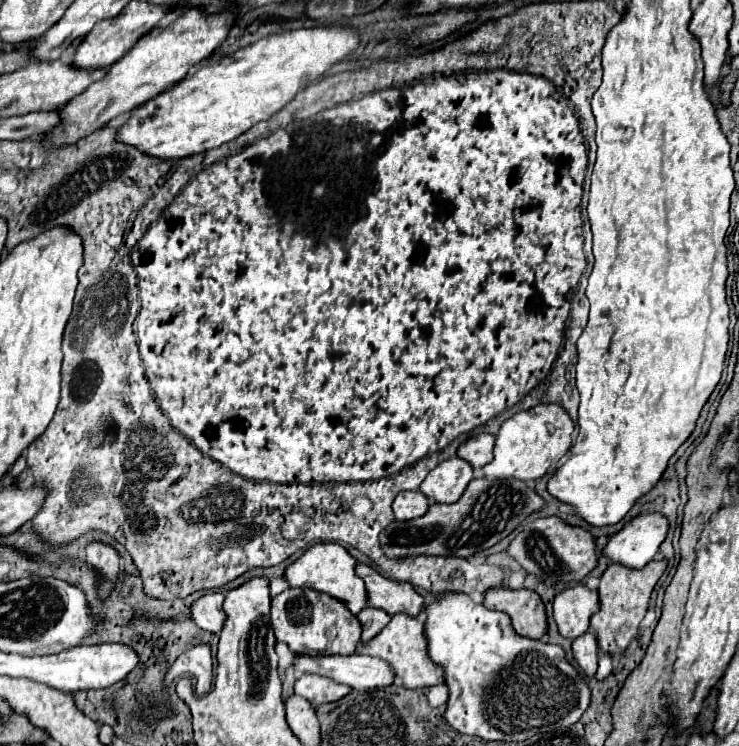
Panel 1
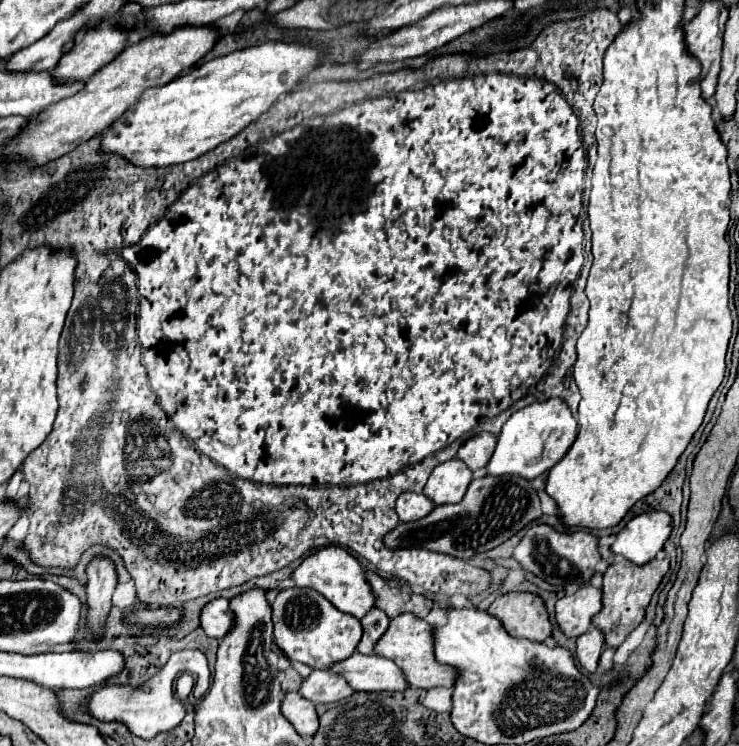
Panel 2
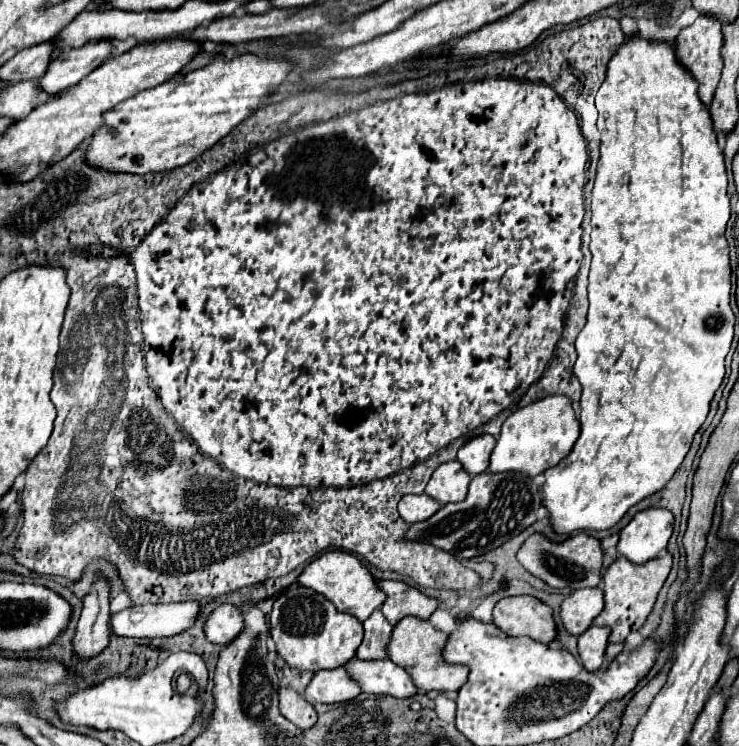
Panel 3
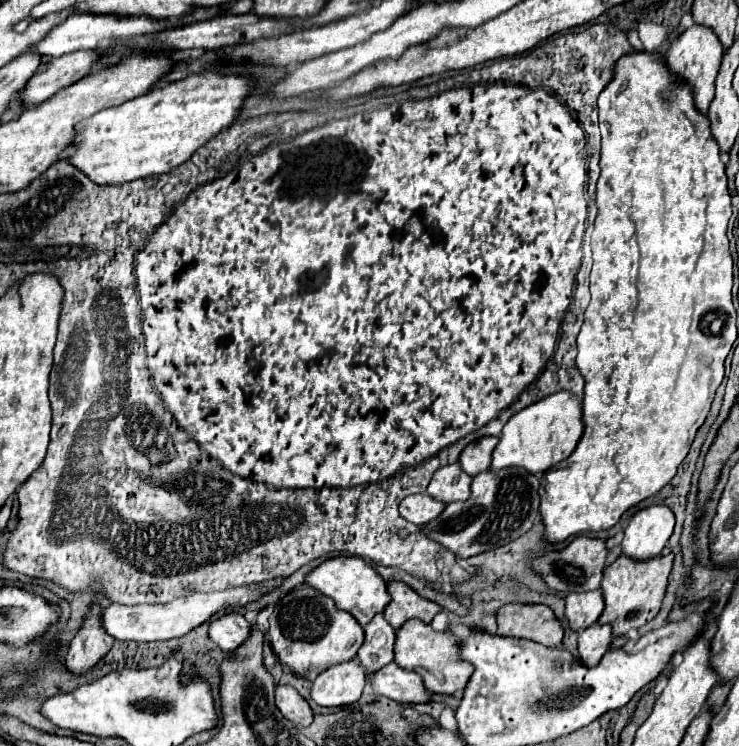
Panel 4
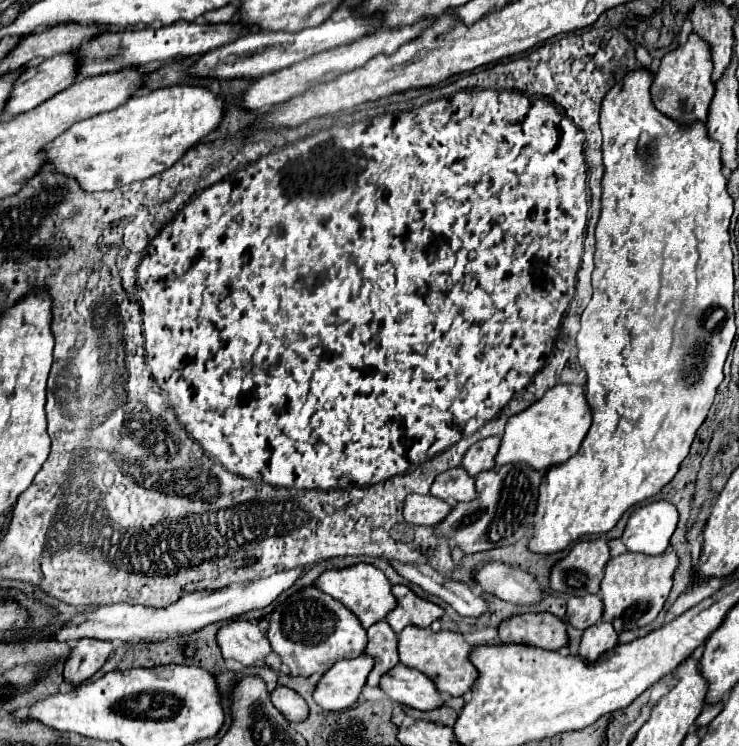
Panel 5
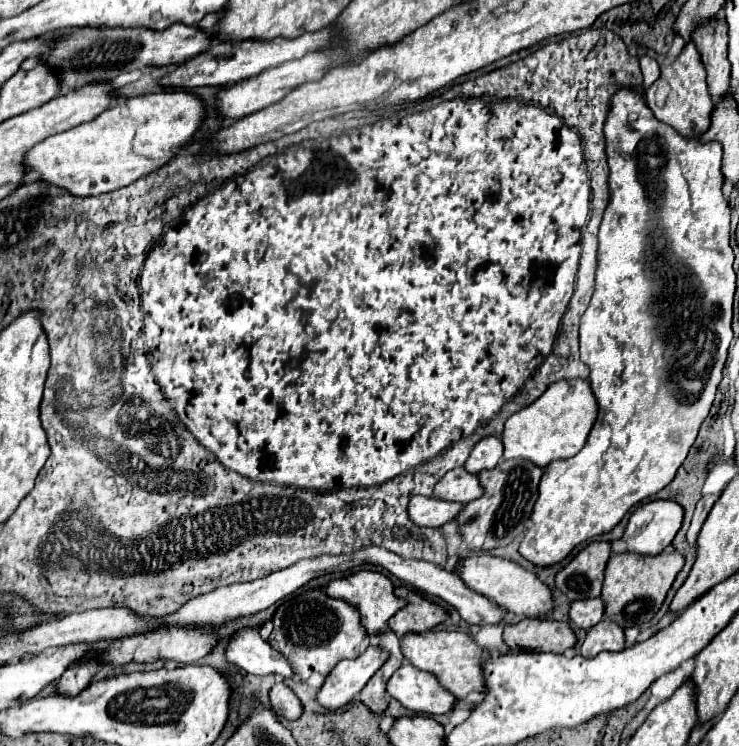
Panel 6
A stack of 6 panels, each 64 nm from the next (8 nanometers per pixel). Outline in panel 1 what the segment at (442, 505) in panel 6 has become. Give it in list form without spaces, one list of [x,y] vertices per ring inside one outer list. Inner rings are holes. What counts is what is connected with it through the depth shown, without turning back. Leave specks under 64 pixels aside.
[[[408,490],[408,492],[400,492],[394,498],[392,510],[396,520],[412,520],[412,518],[420,518],[422,514],[426,514],[430,502],[428,498],[418,492],[418,490]]]

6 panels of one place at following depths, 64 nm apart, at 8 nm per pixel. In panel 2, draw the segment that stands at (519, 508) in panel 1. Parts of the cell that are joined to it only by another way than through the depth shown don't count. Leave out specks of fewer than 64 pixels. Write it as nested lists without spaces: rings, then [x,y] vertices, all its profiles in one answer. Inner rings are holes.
[[[484,476],[470,482],[468,492],[460,504],[442,504],[416,522],[400,522],[384,536],[384,544],[390,550],[420,548],[468,560],[474,554],[492,550],[506,542],[528,522],[540,516],[540,500],[528,480],[520,476]]]

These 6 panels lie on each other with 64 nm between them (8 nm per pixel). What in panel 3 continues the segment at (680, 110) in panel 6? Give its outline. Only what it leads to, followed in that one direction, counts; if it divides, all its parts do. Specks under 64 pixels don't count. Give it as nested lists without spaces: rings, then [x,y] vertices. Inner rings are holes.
[[[698,16],[698,20],[692,26],[684,28],[676,36],[676,54],[678,54],[678,60],[700,82],[698,96],[700,96],[700,100],[706,106],[712,102],[712,96],[714,96],[718,80],[720,80],[720,70],[722,70],[720,48],[722,48],[722,28],[720,28],[720,20],[712,20],[712,16]]]

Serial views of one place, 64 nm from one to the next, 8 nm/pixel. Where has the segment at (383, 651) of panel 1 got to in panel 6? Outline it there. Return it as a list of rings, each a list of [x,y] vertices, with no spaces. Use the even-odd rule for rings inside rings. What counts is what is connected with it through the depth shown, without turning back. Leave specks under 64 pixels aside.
[[[426,632],[426,634],[404,634],[402,638],[402,652],[404,658],[416,666],[418,670],[426,670],[434,674],[448,692],[452,692],[456,698],[466,698],[470,692],[482,692],[484,690],[484,678],[480,670],[482,650],[470,640],[464,632]]]

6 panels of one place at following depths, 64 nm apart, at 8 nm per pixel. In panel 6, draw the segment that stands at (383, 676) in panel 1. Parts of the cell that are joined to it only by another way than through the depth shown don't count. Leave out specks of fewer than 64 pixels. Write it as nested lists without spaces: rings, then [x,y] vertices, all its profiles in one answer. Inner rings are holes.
[[[404,662],[386,684],[386,692],[396,698],[404,708],[420,714],[444,714],[454,706],[454,696],[444,690],[436,676],[414,668]]]

